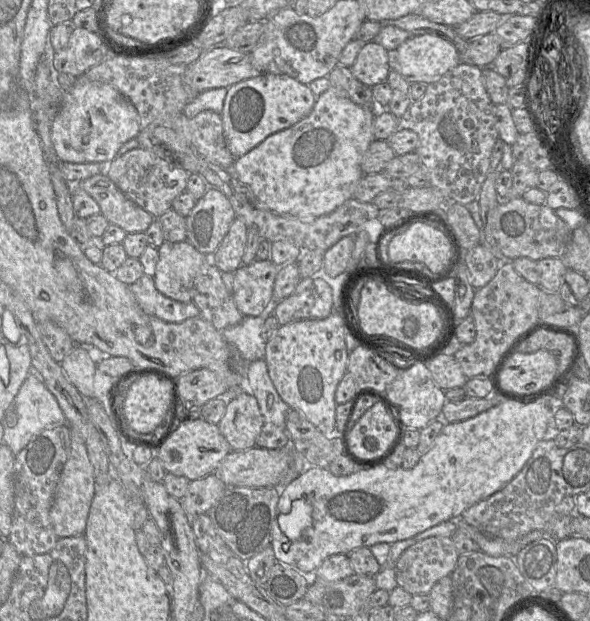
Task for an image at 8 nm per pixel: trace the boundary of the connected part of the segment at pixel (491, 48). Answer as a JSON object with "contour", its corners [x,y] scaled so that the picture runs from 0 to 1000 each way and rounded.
{"contour":[[[839,53],[797,61],[776,72],[776,82],[781,101],[831,108],[849,82],[849,61]]]}

